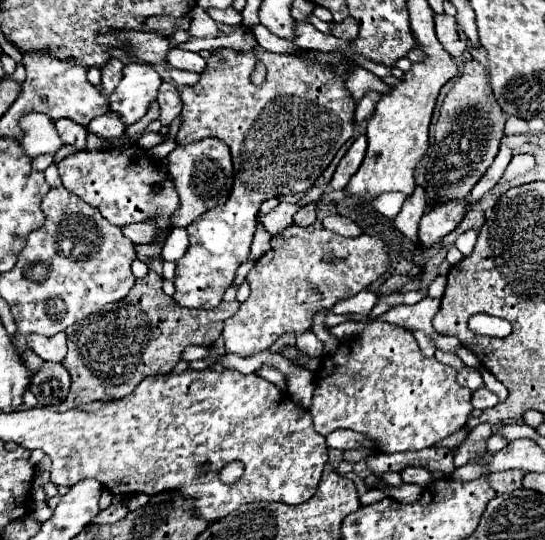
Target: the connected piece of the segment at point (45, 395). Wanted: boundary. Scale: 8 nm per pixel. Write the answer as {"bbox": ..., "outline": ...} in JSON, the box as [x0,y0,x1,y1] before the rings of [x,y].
{"bbox":[31,363,71,407],"outline":[[[43,363],[31,379],[31,391],[39,399],[39,407],[51,407],[65,401],[71,377],[61,363]]]}

